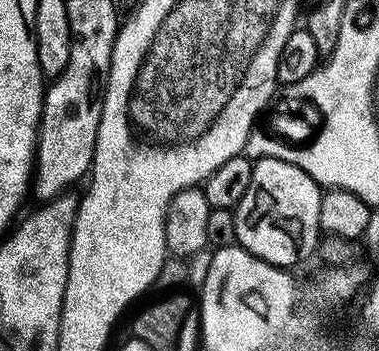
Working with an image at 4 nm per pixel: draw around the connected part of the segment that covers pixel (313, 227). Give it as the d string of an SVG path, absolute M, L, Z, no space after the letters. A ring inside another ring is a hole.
M263 157L255 164L252 187L238 204L236 219L237 244L261 261L293 270L293 265L306 261L318 249L318 237L323 236L320 207L324 190L300 167L280 159Z

